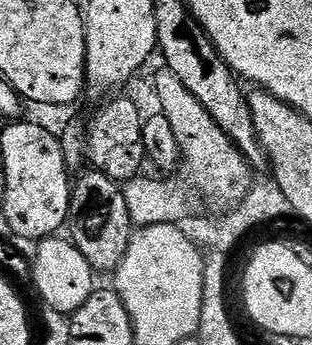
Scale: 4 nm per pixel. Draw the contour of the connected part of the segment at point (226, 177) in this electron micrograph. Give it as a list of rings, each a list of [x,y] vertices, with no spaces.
[[[169,68],[158,71],[153,77],[153,83],[162,104],[161,116],[166,125],[171,127],[171,135],[177,144],[177,177],[154,189],[126,188],[124,194],[130,220],[134,226],[140,227],[177,222],[188,216],[228,214],[237,208],[251,188],[251,168],[244,155],[215,123],[199,99],[187,91],[187,87]]]

